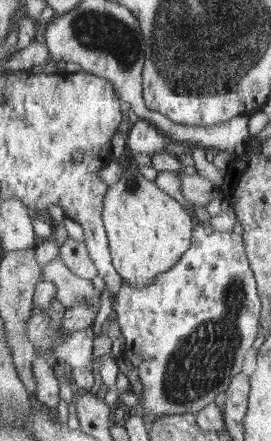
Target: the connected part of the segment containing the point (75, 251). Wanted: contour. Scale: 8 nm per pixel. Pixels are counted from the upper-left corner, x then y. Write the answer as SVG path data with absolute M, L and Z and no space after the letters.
M67 238L61 245L60 256L64 259L67 267L79 277L91 280L100 275L85 241Z

